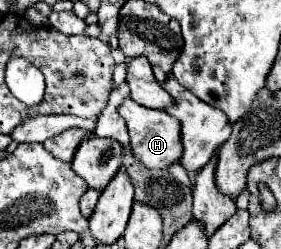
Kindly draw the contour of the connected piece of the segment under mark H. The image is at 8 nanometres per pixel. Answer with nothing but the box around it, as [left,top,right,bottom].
[119,98,181,168]

